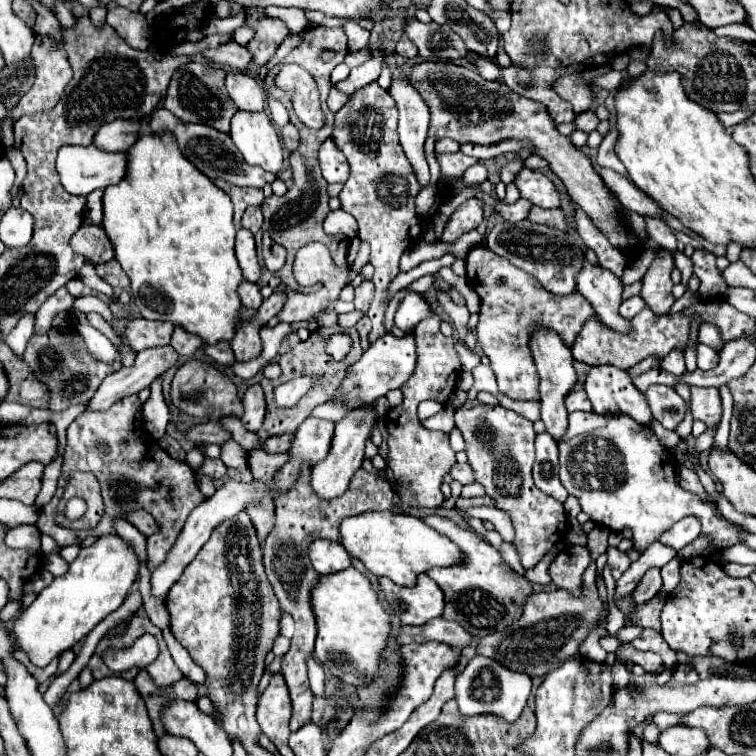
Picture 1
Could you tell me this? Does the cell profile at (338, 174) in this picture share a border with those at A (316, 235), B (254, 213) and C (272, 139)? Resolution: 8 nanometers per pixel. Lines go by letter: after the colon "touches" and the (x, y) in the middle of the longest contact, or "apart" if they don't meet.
A: touches (318, 162)
B: apart
C: apart

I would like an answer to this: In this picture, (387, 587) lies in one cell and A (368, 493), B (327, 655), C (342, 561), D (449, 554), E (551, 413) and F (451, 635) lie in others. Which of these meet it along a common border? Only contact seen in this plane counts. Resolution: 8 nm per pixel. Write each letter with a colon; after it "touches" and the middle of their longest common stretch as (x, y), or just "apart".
A: apart
B: touches (382, 600)
C: apart
D: touches (402, 585)
E: apart
F: touches (422, 625)

